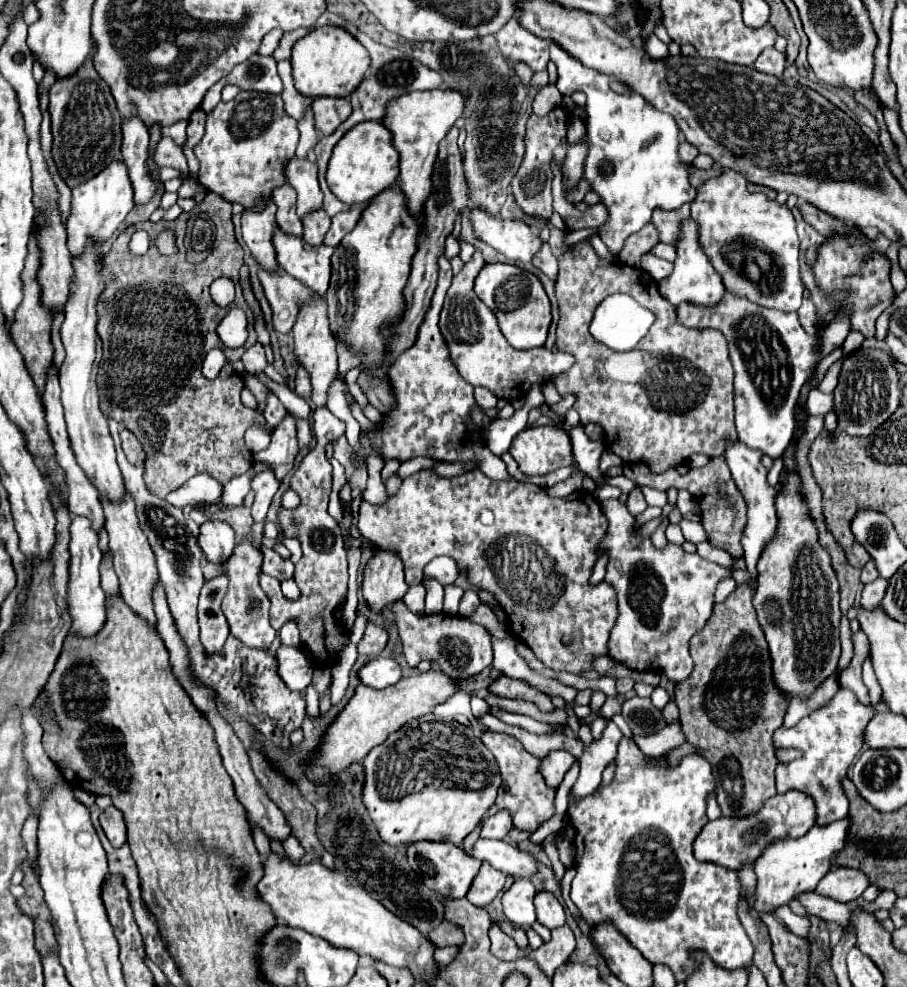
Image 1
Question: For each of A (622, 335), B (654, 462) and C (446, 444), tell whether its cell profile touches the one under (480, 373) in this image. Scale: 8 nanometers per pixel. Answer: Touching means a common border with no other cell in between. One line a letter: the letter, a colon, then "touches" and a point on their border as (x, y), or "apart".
A: apart
B: touches (571, 366)
C: touches (445, 339)

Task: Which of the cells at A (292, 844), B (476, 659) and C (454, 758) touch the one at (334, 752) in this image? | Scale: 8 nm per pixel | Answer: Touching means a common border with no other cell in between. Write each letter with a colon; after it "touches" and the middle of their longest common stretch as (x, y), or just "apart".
A: apart
B: touches (448, 675)
C: touches (394, 731)

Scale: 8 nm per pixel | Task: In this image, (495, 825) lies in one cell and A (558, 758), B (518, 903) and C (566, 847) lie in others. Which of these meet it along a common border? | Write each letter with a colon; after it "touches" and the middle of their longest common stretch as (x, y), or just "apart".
A: apart
B: apart
C: apart

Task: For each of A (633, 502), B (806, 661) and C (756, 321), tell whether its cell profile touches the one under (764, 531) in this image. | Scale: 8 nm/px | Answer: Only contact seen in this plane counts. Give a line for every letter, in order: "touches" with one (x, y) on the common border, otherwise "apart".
A: apart
B: touches (773, 534)
C: touches (749, 447)

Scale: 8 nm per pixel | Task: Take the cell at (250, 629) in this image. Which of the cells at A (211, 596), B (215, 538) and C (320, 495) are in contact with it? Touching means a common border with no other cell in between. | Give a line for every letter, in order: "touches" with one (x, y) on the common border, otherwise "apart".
A: touches (222, 601)
B: touches (231, 554)
C: touches (269, 603)

